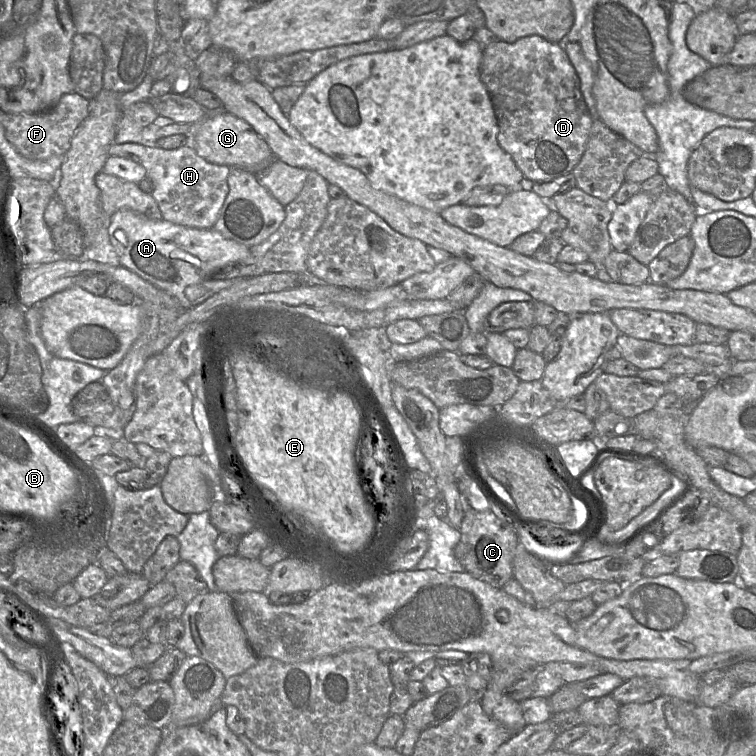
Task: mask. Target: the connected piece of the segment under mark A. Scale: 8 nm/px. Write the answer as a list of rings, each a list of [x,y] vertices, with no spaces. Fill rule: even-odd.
[[[130,209],[118,210],[110,217],[109,239],[120,266],[175,296],[182,309],[211,297],[210,291],[202,286],[205,279],[250,256],[249,247],[225,238],[213,228],[189,228],[164,219],[153,220]]]

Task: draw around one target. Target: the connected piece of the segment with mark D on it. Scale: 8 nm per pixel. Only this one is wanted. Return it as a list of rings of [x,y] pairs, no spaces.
[[[539,35],[522,37],[513,43],[497,40],[496,42],[483,48],[482,60],[480,64],[480,79],[489,93],[497,118],[498,143],[501,148],[512,157],[524,177],[533,182],[547,182],[570,173],[581,160],[581,157],[586,149],[594,119],[583,99],[579,77],[568,59],[563,44],[552,43]]]

